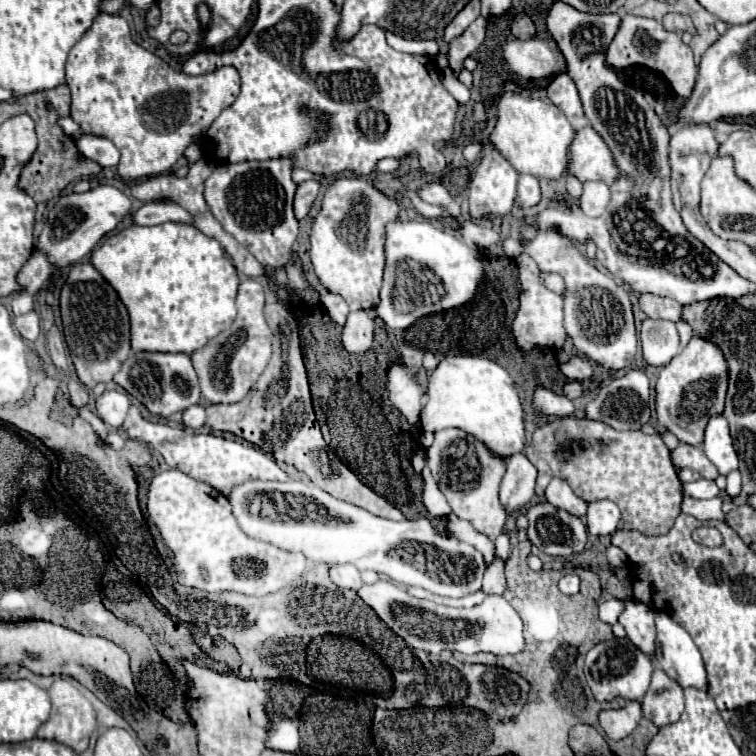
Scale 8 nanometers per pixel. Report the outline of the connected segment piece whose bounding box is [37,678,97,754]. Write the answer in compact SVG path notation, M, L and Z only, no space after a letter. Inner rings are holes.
M57 678L53 682L53 686L49 688L49 696L51 696L51 702L53 702L53 710L51 710L51 718L49 722L45 722L41 726L41 730L37 732L37 738L43 738L43 740L53 740L53 742L59 742L59 744L65 744L69 748L73 748L77 754L85 752L89 748L89 740L91 740L91 734L95 732L97 728L97 714L91 706L91 702L67 680L63 678Z

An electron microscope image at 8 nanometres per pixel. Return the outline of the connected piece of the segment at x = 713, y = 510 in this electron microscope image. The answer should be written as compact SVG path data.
M685 496L681 502L681 510L685 514L691 514L691 516L697 516L703 520L723 520L725 514L721 512L721 504L723 504L723 500L719 496L705 500L705 502L695 502L693 498Z

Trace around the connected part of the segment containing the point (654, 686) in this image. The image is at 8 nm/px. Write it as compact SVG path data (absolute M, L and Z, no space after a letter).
M661 668L653 672L651 686L641 700L643 716L651 720L655 726L667 726L679 720L683 714L685 702L683 702L683 688L669 678Z

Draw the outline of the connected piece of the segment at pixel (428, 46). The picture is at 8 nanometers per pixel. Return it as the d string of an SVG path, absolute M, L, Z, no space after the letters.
M387 32L387 44L399 52L407 54L425 54L425 56L435 56L439 52L435 40L405 40L401 36L389 34Z

